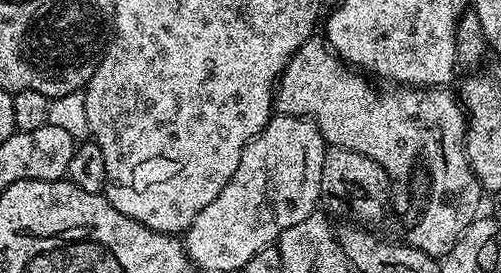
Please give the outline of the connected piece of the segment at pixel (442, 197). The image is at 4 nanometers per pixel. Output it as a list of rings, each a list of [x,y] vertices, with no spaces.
[[[311,37],[296,49],[282,70],[278,86],[274,88],[274,111],[279,115],[311,119],[329,146],[352,149],[364,153],[364,157],[372,157],[390,178],[390,203],[406,230],[405,242],[429,255],[444,257],[456,241],[460,241],[464,229],[479,218],[478,202],[484,196],[484,188],[466,156],[466,112],[459,96],[446,87],[390,85],[387,91],[381,91],[369,81],[363,72],[343,63],[325,38]]]

